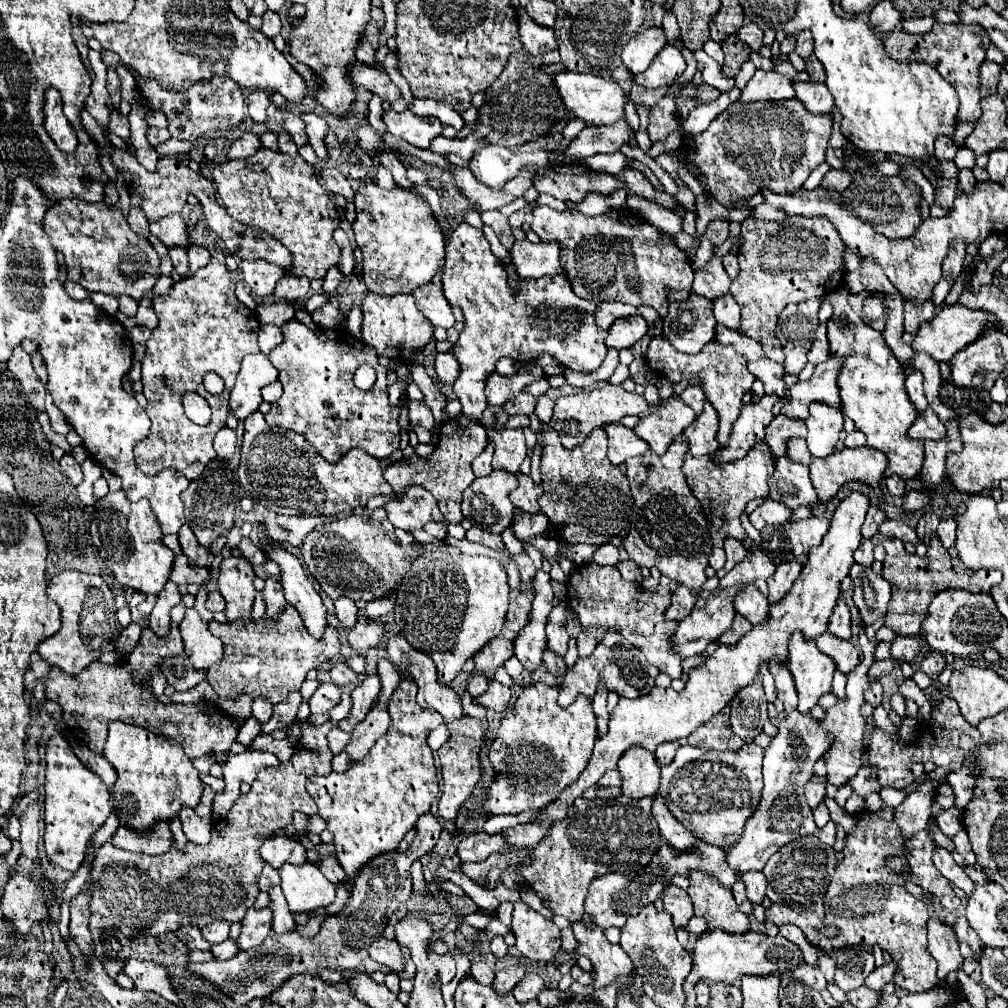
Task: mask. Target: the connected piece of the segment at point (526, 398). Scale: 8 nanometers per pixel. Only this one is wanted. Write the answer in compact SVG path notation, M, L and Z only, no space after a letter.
M522 392L516 402L508 402L504 406L504 410L510 416L514 416L514 414L526 414L526 416L530 416L534 412L534 408L536 408L536 398L532 394L526 394L526 392Z

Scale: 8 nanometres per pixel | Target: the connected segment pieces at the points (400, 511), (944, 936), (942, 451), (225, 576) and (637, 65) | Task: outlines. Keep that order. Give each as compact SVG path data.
M422 486L408 488L406 494L402 494L398 500L388 502L384 508L388 512L388 520L396 528L416 530L416 528L422 528L426 522L444 520L434 496Z
M936 918L928 920L928 950L938 962L940 980L946 980L950 974L958 972L964 962L952 926L940 924Z
M956 420L946 422L946 436L942 440L924 442L924 464L920 470L920 480L926 490L932 490L946 482L946 456L960 450L962 438Z
M230 554L220 562L218 590L226 600L226 616L228 620L250 618L252 602L256 596L254 590L254 568L244 556Z
M648 28L640 34L636 34L632 40L626 42L622 50L622 64L632 72L640 74L644 72L654 56L666 46L666 36L662 28Z

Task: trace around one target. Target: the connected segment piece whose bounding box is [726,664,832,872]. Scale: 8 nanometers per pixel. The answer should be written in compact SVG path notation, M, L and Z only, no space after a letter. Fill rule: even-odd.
M772 666L770 672L774 674L776 688L778 688L778 700L782 700L786 718L780 720L778 736L770 742L770 746L764 750L764 790L762 800L754 816L746 822L744 838L734 844L732 848L726 848L728 864L732 868L740 868L742 872L748 870L762 870L768 862L768 858L782 846L796 838L814 834L816 822L812 816L812 808L806 804L804 798L804 786L806 780L814 776L814 764L816 760L830 748L832 736L830 732L822 730L818 720L814 720L808 714L800 714L796 710L798 696L794 688L794 680L790 676L790 670L786 666Z

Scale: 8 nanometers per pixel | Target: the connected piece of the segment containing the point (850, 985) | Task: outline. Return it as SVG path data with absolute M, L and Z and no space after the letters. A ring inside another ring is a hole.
M862 946L844 948L836 956L834 984L844 992L856 990L864 984L866 976L874 970L874 956Z

